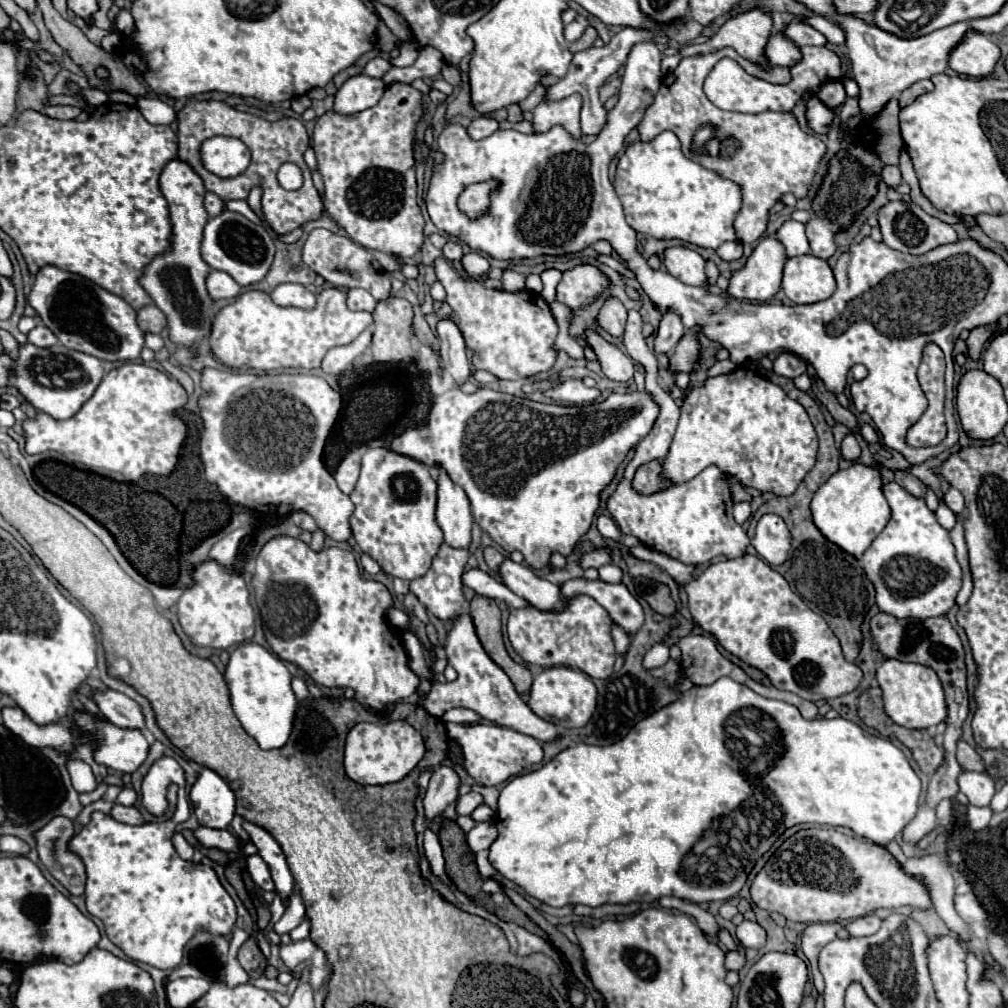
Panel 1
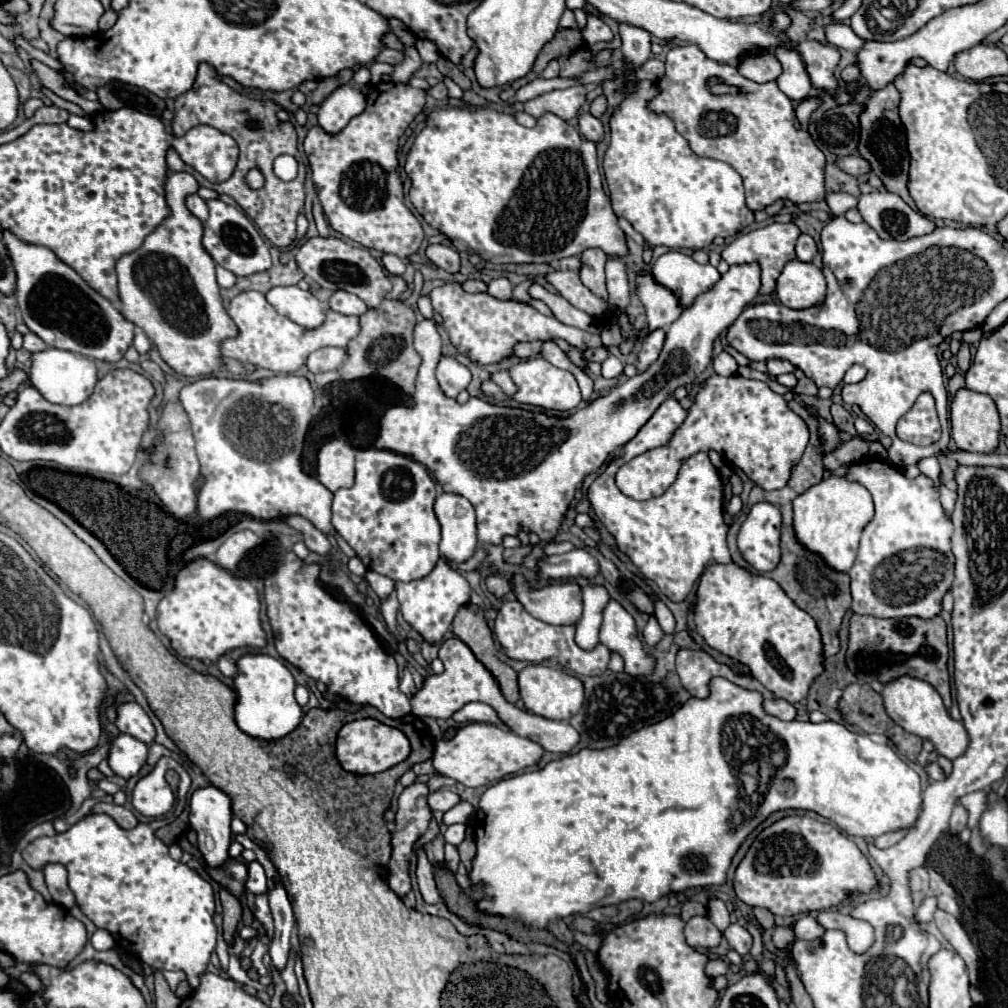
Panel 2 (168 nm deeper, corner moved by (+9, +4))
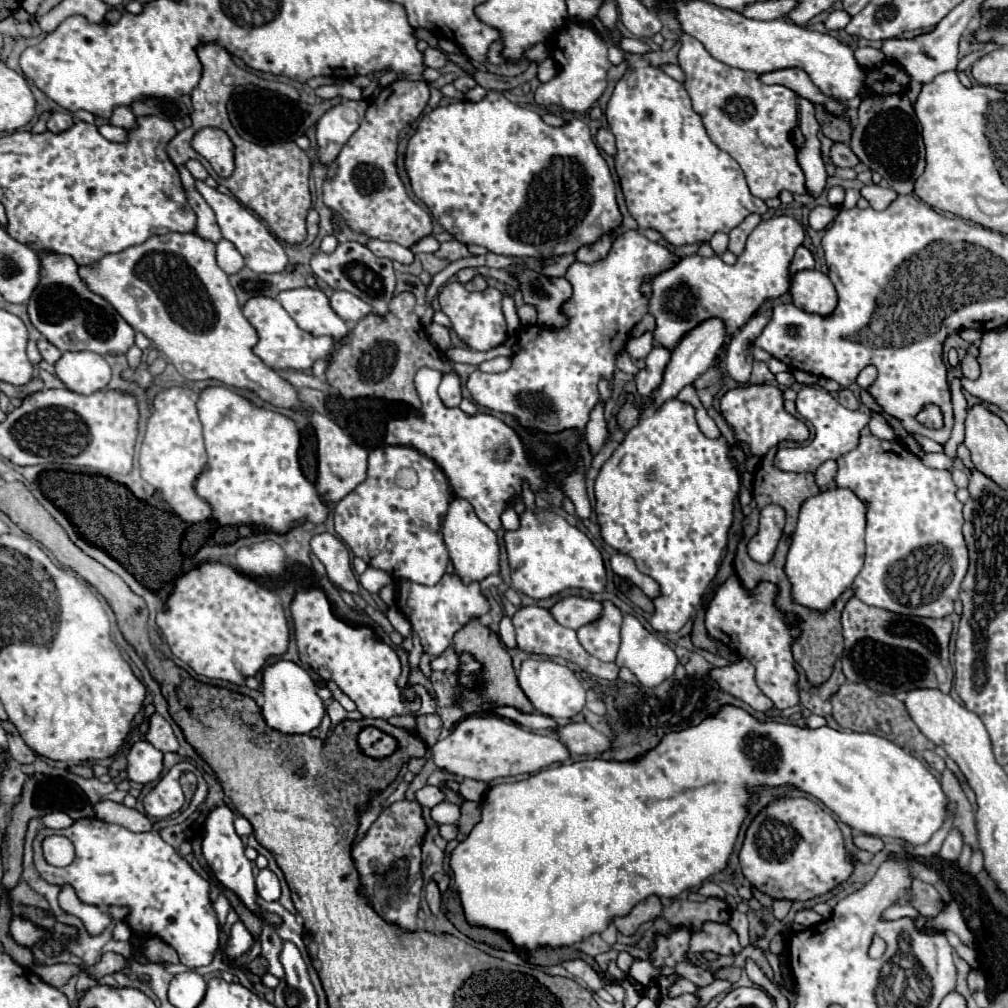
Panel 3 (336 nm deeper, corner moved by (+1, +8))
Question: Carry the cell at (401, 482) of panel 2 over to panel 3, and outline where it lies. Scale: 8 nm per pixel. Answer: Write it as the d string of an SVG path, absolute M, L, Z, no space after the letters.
M378 447L368 452L367 478L334 511L338 537L368 565L390 573L396 579L408 579L420 585L436 585L448 567L448 551L442 541L442 519L446 517L452 493L444 471L412 447Z

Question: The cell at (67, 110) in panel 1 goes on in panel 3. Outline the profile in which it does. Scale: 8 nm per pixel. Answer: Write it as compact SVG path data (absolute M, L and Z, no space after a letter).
M64 111L52 113L52 117L50 117L50 121L48 121L48 129L50 129L52 133L62 133L62 131L70 129L72 125L74 125L72 115L70 115L70 113L64 113Z

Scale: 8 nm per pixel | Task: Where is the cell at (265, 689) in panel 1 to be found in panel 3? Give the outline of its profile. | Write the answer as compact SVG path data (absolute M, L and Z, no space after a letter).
M278 661L266 667L262 677L262 695L264 695L262 715L268 727L280 733L310 733L320 725L326 713L326 705L318 697L312 677L292 661Z

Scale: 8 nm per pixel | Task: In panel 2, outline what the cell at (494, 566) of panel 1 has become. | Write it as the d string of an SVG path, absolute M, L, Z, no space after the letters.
M490 573L488 577L486 577L486 585L488 585L488 589L496 595L496 597L504 597L506 593L510 593L510 583L506 581L506 577L504 575L500 575L500 573Z

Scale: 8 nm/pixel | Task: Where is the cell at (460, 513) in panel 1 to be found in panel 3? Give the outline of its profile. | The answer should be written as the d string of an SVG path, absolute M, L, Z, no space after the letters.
M454 499L450 503L450 509L448 509L444 525L442 525L442 533L444 533L444 545L450 553L454 571L462 579L462 583L472 583L472 581L480 583L482 579L486 579L494 573L500 573L498 535L476 517L472 505L466 499Z

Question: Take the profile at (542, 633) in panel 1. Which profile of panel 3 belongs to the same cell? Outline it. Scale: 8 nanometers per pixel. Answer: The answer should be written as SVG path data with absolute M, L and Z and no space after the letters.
M520 607L516 611L516 615L512 617L512 623L516 627L516 641L518 641L518 647L522 651L528 651L528 653L538 653L538 655L550 655L550 657L564 657L572 663L576 663L580 669L584 669L586 673L590 675L596 675L600 679L606 679L606 681L616 681L618 679L618 665L616 663L602 663L600 659L596 659L594 655L590 655L578 641L576 637L576 631L568 629L568 627L562 627L548 609L542 609L542 607Z

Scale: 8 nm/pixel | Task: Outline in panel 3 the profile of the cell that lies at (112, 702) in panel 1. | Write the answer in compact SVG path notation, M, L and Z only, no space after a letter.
M154 713L152 719L150 719L150 729L148 729L146 739L148 739L156 749L160 749L162 753L178 751L178 749L180 749L178 739L176 739L170 723L168 723L162 715L158 715L158 713Z

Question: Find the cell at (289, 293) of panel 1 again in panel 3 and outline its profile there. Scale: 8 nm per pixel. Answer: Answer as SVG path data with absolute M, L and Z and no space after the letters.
M290 289L278 295L282 307L298 323L302 331L312 335L330 335L336 341L342 341L350 335L346 321L342 321L330 307L328 297L320 289Z

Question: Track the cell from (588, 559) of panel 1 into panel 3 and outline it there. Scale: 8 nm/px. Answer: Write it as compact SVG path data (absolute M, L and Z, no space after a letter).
M526 509L520 515L520 527L504 533L510 577L514 589L540 601L562 593L564 589L584 589L602 593L606 585L606 567L592 541L564 517L546 509Z

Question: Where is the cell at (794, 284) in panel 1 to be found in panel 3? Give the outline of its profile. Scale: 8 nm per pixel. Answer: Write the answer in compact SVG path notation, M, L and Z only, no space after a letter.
M814 269L798 271L794 275L790 293L792 293L792 301L798 309L802 309L806 313L822 315L822 317L832 315L832 311L836 309L836 303L838 303L834 285L828 279L828 275L814 271Z

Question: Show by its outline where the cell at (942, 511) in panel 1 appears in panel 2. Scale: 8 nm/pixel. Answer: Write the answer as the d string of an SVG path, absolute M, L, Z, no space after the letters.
M926 457L926 459L922 459L922 461L918 463L918 469L920 469L928 479L932 479L932 483L934 483L936 489L940 489L940 481L938 481L938 477L940 477L940 465L938 465L936 457Z

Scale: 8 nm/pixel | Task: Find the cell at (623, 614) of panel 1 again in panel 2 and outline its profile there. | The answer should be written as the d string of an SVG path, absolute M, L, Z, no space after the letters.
M610 599L606 603L606 611L602 611L602 631L600 643L604 643L610 651L622 655L628 675L646 675L654 667L654 659L646 655L642 643L636 639L636 623L634 617L616 601Z

